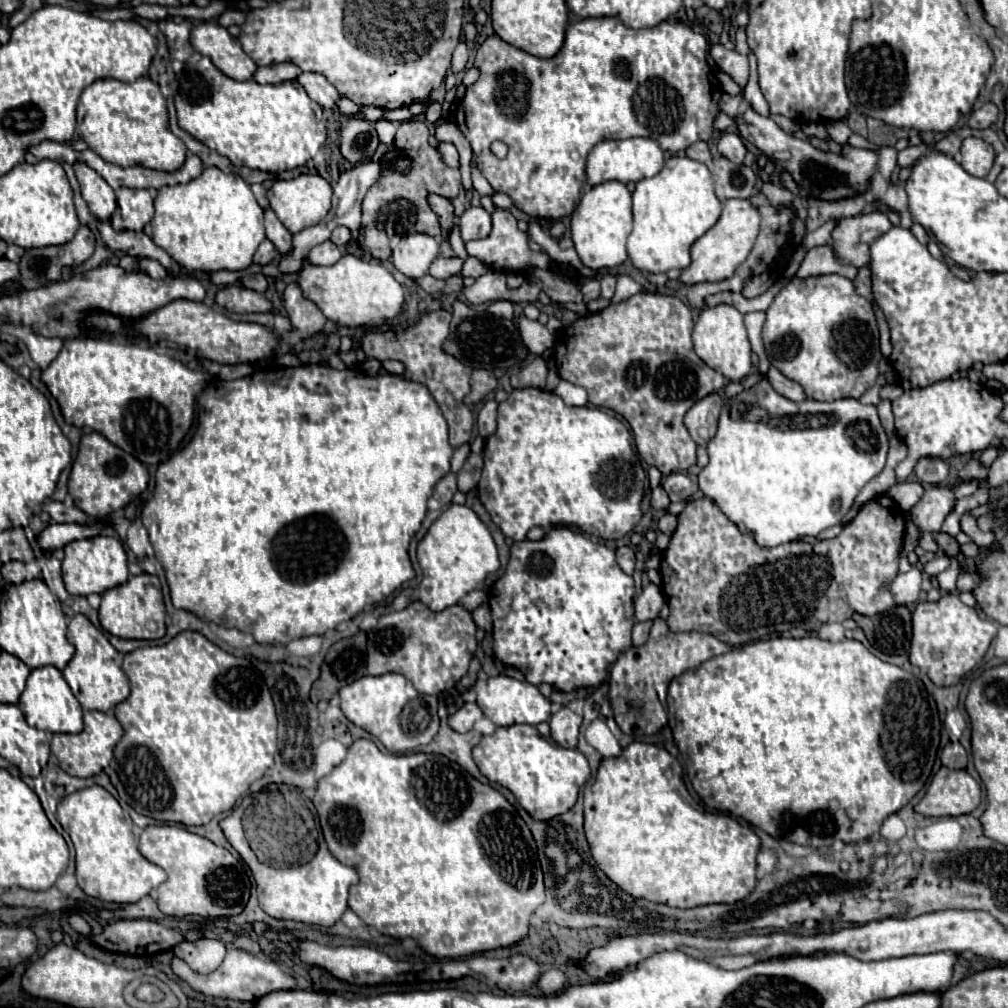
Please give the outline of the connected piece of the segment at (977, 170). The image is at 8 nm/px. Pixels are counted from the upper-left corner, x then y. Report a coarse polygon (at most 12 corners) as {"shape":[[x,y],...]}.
{"shape":[[978,137],[962,143],[962,167],[986,177],[994,149]]}

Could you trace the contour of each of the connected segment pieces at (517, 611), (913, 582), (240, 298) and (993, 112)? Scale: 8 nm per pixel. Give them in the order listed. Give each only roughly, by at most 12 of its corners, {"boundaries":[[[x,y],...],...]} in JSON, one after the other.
{"boundaries":[[[516,541],[494,655],[532,685],[600,685],[634,625],[614,549]],[[916,567],[890,583],[896,605],[916,603],[922,573]],[[226,285],[216,303],[236,313],[266,313],[270,299]],[[992,101],[970,113],[972,129],[988,129],[998,119]]]}

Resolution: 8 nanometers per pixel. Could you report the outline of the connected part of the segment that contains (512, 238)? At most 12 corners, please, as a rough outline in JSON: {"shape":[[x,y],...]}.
{"shape":[[492,213],[492,231],[468,241],[468,255],[494,271],[546,269],[550,257],[530,251],[514,215]]}

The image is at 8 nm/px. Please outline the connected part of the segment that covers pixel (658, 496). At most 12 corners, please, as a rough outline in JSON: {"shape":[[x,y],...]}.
{"shape":[[660,485],[652,489],[652,507],[666,511],[670,499]]}

